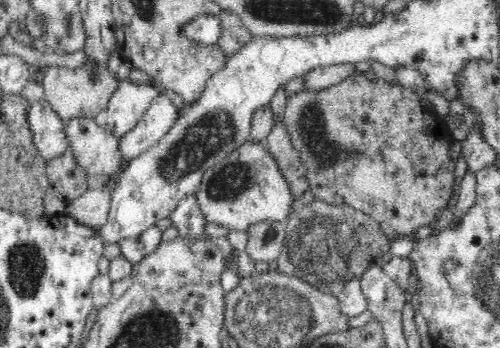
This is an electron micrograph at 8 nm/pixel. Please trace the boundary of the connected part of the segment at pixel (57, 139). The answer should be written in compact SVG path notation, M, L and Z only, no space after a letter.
M45 98L33 102L27 118L32 132L37 152L43 159L51 159L63 156L68 149L68 141L65 141L64 122L51 109Z

